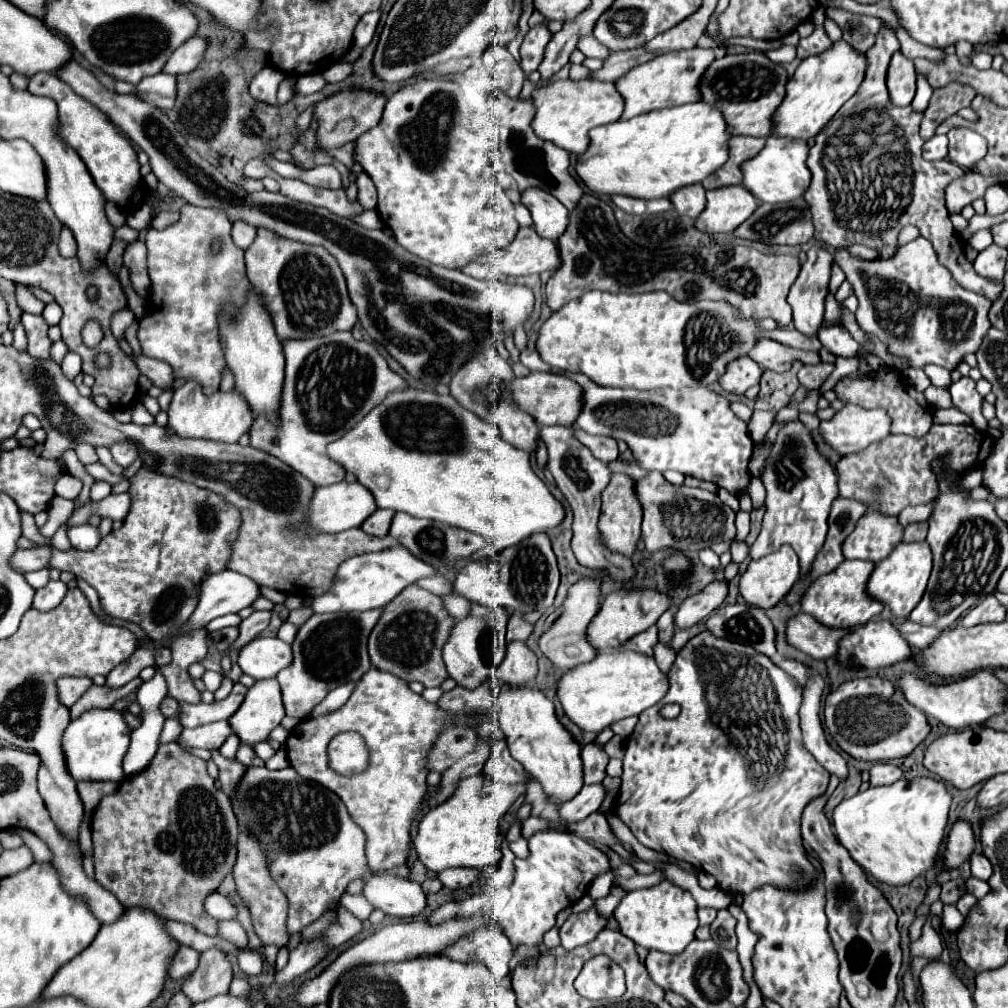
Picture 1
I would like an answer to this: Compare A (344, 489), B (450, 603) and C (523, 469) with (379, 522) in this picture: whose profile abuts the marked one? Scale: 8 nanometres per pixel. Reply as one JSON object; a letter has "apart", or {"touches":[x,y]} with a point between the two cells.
{"A":{"touches":[368,516]},"B":"apart","C":{"touches":[388,508]}}

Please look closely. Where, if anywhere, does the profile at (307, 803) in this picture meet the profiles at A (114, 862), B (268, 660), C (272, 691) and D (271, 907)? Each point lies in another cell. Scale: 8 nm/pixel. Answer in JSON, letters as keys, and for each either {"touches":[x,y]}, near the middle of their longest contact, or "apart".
{"A":{"touches":[234,814]},"B":"apart","C":"apart","D":{"touches":[271,877]}}

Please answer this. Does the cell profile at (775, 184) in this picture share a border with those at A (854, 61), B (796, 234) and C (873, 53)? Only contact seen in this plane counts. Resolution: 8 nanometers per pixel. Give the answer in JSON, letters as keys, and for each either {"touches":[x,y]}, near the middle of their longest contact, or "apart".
{"A":{"touches":[788,138]},"B":{"touches":[779,202]},"C":{"touches":[808,171]}}

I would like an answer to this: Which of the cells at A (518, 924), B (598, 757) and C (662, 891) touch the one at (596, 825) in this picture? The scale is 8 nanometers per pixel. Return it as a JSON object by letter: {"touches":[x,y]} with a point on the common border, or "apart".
{"A":{"touches":[584,838]},"B":"apart","C":"apart"}

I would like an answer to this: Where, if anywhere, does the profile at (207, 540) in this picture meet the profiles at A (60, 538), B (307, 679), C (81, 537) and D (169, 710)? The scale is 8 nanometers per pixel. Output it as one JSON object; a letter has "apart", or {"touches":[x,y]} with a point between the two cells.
{"A":{"touches":[58,548]},"B":"apart","C":{"touches":[86,550]},"D":{"touches":[173,698]}}

